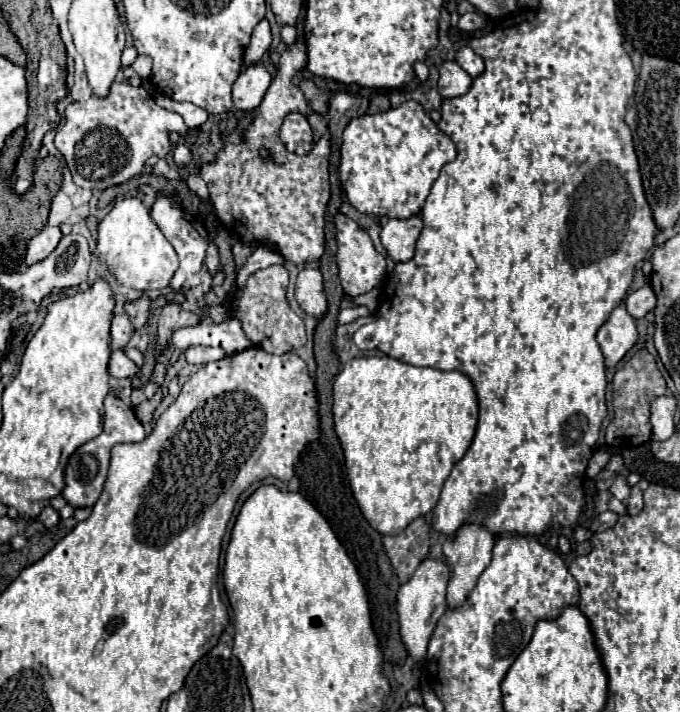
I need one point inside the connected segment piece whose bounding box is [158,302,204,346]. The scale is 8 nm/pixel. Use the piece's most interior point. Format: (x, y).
(172, 318)

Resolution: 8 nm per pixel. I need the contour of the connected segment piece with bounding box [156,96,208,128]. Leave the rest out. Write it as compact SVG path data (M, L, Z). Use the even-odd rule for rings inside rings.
M158 96L156 102L158 102L162 108L166 108L166 110L178 112L190 128L201 126L208 119L208 113L205 110L194 106L194 104L188 104L188 102L174 102L174 100L168 98L168 96ZM193 124L194 127L192 127Z

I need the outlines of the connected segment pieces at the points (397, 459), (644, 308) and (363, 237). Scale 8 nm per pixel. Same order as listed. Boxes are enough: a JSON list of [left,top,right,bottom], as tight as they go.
[[332,356,478,534],[626,284,656,320],[336,214,386,296]]

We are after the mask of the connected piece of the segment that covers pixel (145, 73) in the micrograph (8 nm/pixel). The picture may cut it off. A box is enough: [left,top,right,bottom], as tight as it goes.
[132,56,152,78]

